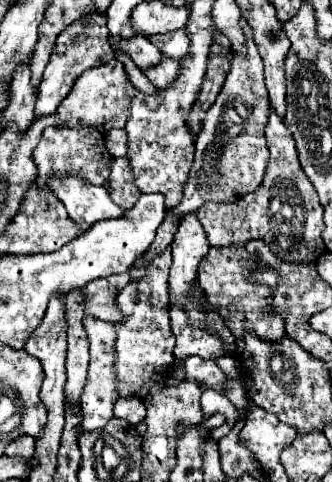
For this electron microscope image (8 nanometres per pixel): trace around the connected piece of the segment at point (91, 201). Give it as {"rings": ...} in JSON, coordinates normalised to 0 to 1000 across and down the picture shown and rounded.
{"rings":[[[202,371],[202,380],[166,380],[166,405],[196,425],[214,459],[280,467],[304,454],[358,454],[383,446],[383,434],[346,425],[316,388],[274,388],[244,371]]]}

